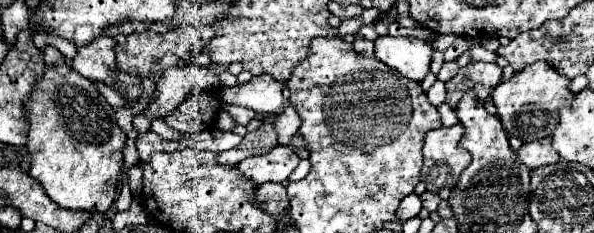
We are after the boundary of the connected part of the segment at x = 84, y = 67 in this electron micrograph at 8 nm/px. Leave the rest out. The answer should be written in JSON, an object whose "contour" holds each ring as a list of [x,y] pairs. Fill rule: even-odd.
{"contour":[[[104,34],[98,36],[90,44],[78,48],[72,60],[72,68],[80,72],[84,78],[102,80],[110,84],[110,70],[116,64],[114,46],[116,46],[116,40],[112,36],[104,36]]]}

